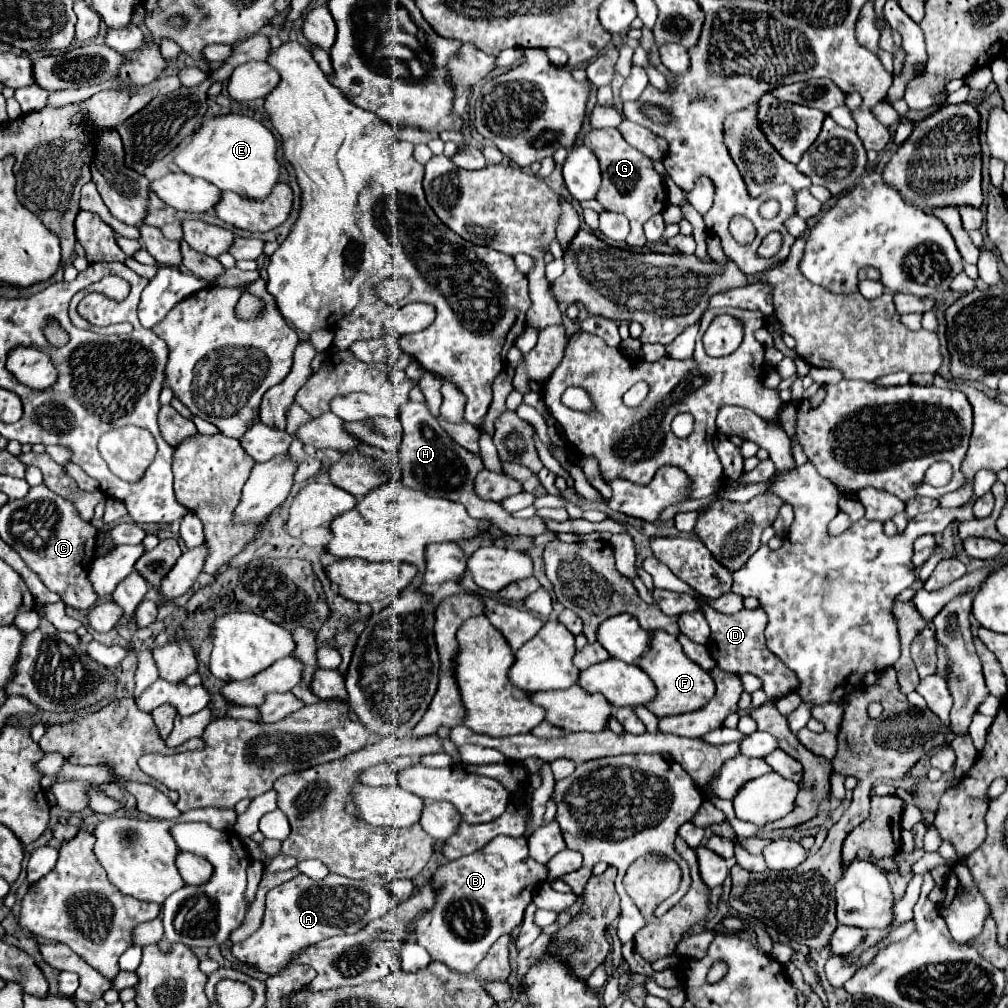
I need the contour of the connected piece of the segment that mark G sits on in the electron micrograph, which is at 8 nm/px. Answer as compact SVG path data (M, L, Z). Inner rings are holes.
M593 129L585 137L585 145L597 155L597 159L601 163L601 171L603 171L603 183L597 193L597 201L607 211L623 213L629 219L631 231L629 231L625 243L631 249L645 247L647 239L643 235L643 223L649 217L661 213L669 203L663 177L655 171L653 161L649 157L645 157L641 151L637 151L635 147L631 147L617 129Z

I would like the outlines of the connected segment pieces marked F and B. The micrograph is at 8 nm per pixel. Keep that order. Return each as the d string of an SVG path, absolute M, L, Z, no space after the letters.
M655 631L651 649L641 657L639 667L653 679L653 683L657 687L657 697L647 705L647 709L653 711L657 717L697 711L697 709L705 707L711 701L711 697L715 695L715 683L709 677L709 671L701 669L695 661L691 661L685 655L677 637L665 633L665 631Z
M498 835L479 851L455 859L435 871L433 879L437 887L437 905L429 913L425 913L425 917L419 917L413 923L417 943L429 951L433 961L445 961L445 965L449 965L451 969L469 973L469 969L475 969L475 965L485 957L489 947L501 935L511 933L517 925L521 925L523 913L533 899L533 891L539 883L543 883L545 875L547 867L537 865L527 855L527 839Z

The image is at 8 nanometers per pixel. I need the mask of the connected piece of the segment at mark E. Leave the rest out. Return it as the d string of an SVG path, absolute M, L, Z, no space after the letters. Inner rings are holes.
M217 115L217 117L207 119L193 133L191 141L177 151L175 163L185 173L189 173L193 177L203 177L203 179L211 181L213 185L217 185L221 191L233 191L233 193L249 197L249 199L265 199L271 193L271 189L275 187L275 183L279 183L279 179L281 179L281 163L277 161L275 135L261 121L255 121L253 117L245 117L245 115Z

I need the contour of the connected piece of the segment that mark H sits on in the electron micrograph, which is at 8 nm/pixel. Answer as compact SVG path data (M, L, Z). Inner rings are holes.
M405 403L401 409L401 421L403 421L403 443L399 451L399 461L403 469L403 485L411 489L425 491L433 497L445 497L457 503L463 503L467 513L471 517L493 517L493 525L503 529L509 535L543 535L547 533L543 521L539 517L531 519L515 519L511 513L507 513L499 503L481 499L475 493L475 477L483 469L483 461L479 455L463 449L457 445L445 429L441 429L439 421L429 413L425 403Z

